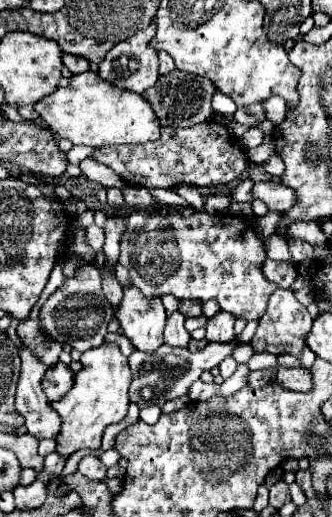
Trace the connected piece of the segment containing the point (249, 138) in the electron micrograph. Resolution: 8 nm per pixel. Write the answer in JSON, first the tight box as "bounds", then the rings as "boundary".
{"bounds":[239,127,263,149],"boundary":[[[253,127],[247,133],[243,133],[243,141],[239,141],[239,143],[241,143],[243,149],[251,149],[251,147],[261,145],[261,141],[263,141],[263,131],[257,129],[257,127]]]}

